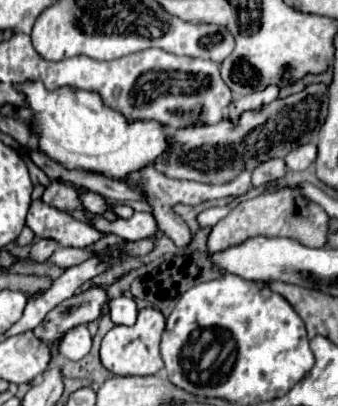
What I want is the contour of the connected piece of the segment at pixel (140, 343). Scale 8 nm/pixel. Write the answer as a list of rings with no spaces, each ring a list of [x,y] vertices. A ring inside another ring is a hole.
[[[142,309],[138,313],[138,321],[132,327],[112,327],[106,337],[102,339],[102,365],[118,375],[118,377],[132,377],[132,375],[156,375],[164,369],[160,357],[160,337],[164,333],[164,315],[158,309]]]

